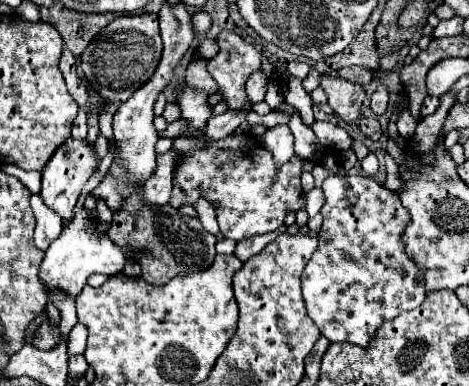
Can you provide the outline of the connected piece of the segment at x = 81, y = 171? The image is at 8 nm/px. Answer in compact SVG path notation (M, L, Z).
M70 136L62 146L56 148L56 152L52 154L52 158L46 162L46 166L42 170L40 196L42 196L44 204L48 208L52 208L58 216L70 218L74 214L74 206L76 206L76 200L80 196L82 186L86 184L86 180L96 170L96 162L98 162L98 152L96 152L94 144L90 144L86 138L76 140Z

